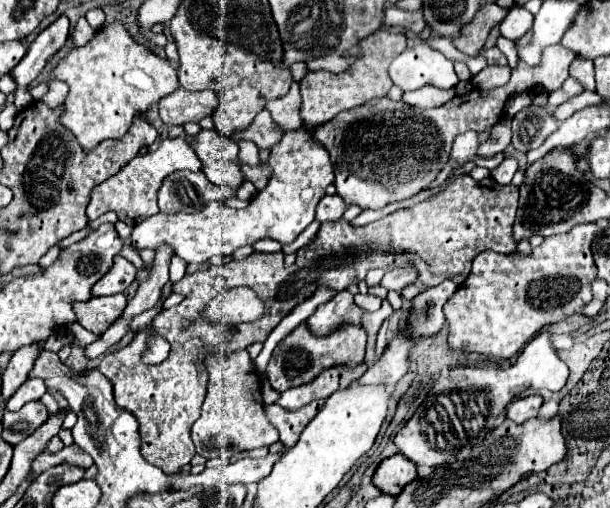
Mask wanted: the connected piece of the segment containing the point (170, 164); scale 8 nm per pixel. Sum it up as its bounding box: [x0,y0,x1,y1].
[87,137,201,225]

